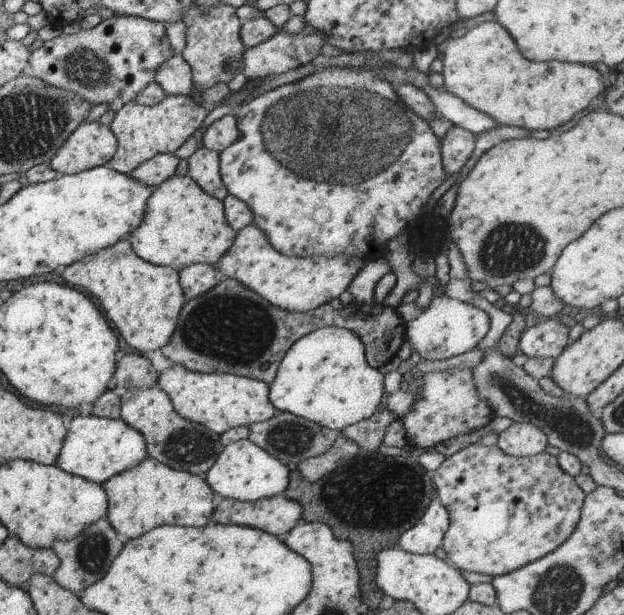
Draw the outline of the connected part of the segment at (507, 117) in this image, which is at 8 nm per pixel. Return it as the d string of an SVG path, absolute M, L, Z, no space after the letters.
M497 21L483 22L462 37L449 35L435 45L441 55L445 90L464 104L488 115L497 125L523 129L557 129L575 113L587 109L603 91L606 79L592 65L575 63L531 63L511 41L509 32Z

